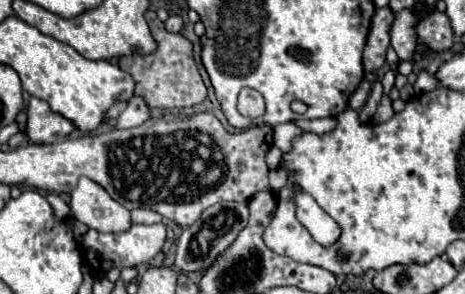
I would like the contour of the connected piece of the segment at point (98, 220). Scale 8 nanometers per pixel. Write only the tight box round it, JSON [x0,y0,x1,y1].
[69,177,131,233]

